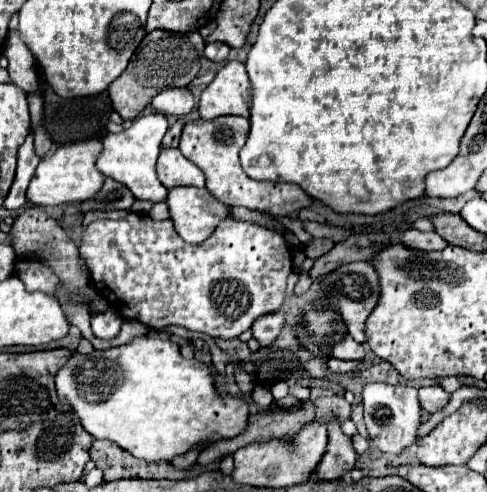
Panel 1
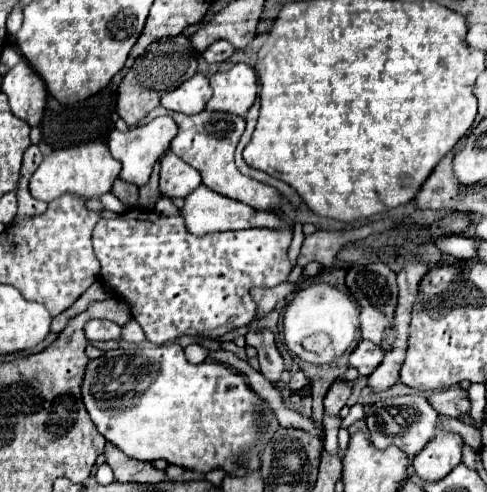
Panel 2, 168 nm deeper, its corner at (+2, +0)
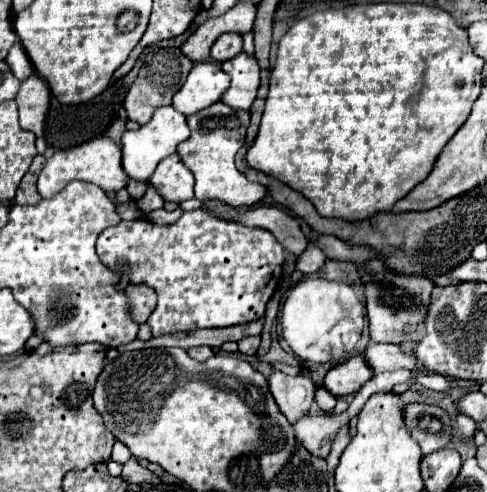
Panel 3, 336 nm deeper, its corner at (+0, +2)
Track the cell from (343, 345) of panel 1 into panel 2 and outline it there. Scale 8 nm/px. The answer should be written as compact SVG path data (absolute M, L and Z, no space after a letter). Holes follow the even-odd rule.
M361 340L359 346L351 352L351 366L361 374L361 376L369 376L383 360L385 352L381 350L381 346L369 342L369 340Z

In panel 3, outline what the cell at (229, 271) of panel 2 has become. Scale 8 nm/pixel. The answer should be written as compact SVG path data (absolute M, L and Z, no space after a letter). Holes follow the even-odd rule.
M201 208L183 212L181 218L169 226L159 226L151 220L121 220L117 226L105 228L97 238L97 254L111 272L119 278L127 276L131 284L147 284L157 292L157 308L147 320L153 336L191 332L197 328L223 328L261 318L265 314L265 304L281 282L283 252L285 248L265 228L215 220L215 216L207 216Z

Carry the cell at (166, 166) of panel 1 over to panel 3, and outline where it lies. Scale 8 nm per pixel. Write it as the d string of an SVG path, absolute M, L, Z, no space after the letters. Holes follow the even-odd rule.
M177 154L159 162L157 170L149 178L149 184L153 184L167 202L179 204L193 198L193 172L189 172Z

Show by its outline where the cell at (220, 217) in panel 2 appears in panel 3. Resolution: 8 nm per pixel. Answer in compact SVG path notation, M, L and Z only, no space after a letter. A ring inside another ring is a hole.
M203 200L203 210L243 226L265 228L295 256L307 248L307 238L303 236L297 220L275 206L259 206L251 210L241 210L241 208L231 208L219 200Z

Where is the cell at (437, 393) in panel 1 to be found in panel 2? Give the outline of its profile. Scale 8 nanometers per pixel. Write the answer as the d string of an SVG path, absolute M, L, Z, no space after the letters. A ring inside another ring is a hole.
M447 388L447 390L439 390L429 398L431 406L443 414L443 416L451 416L451 418L459 418L463 414L469 414L471 410L471 400L467 390L463 388Z

